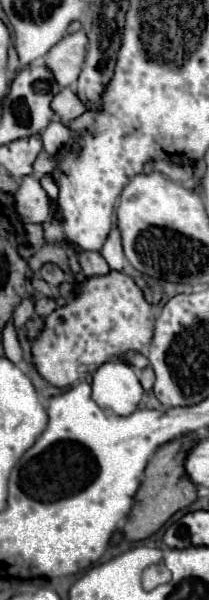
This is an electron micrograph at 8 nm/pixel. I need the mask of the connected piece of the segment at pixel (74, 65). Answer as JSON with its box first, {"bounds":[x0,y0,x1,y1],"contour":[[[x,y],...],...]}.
{"bounds":[46,30,88,86],"contour":[[[78,30],[74,34],[64,36],[46,54],[46,66],[52,70],[60,86],[70,86],[76,82],[86,58],[86,50],[88,50],[88,38],[84,38],[84,32]]]}

